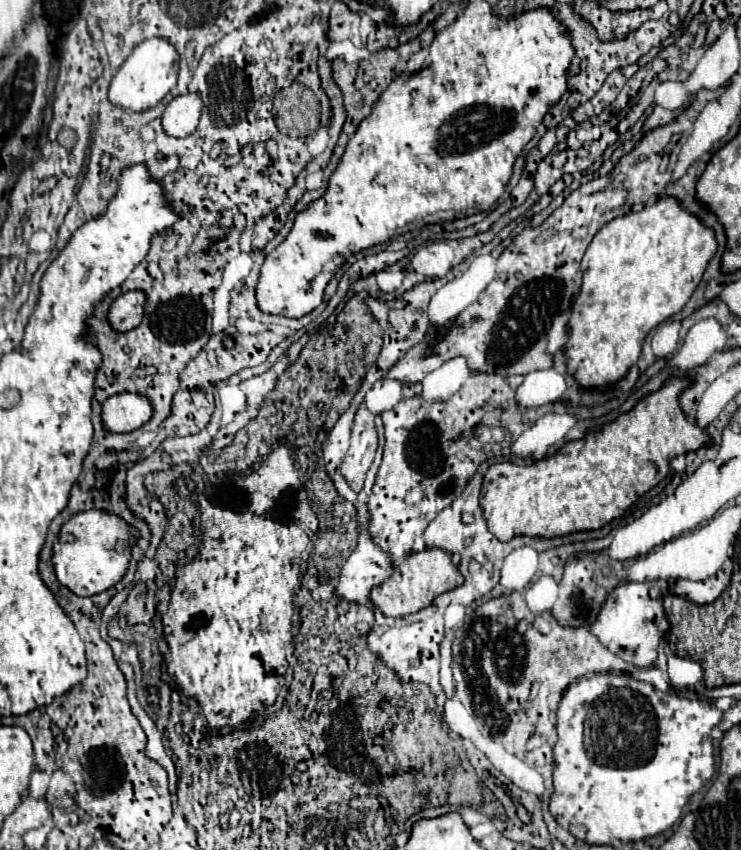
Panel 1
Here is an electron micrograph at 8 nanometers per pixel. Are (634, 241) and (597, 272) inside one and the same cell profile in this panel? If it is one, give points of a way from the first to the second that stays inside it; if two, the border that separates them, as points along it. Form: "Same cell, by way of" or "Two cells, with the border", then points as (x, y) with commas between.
Same cell, by way of (627, 253)

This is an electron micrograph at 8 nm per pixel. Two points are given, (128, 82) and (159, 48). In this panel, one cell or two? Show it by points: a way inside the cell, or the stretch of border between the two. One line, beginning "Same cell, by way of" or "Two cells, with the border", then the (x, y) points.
Same cell, by way of (126, 80)

